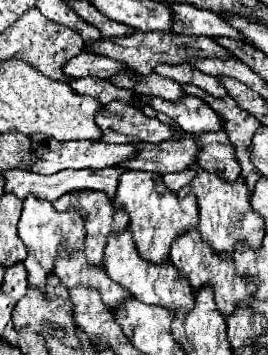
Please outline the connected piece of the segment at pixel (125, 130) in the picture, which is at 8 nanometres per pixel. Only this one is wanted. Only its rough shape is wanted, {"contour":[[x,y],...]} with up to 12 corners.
{"contour":[[120,101],[96,115],[106,143],[162,143],[168,125]]}

